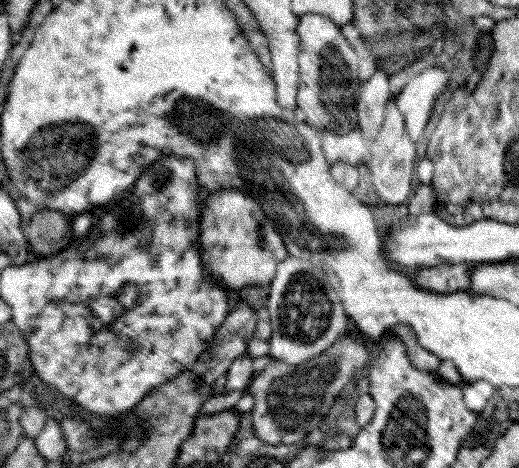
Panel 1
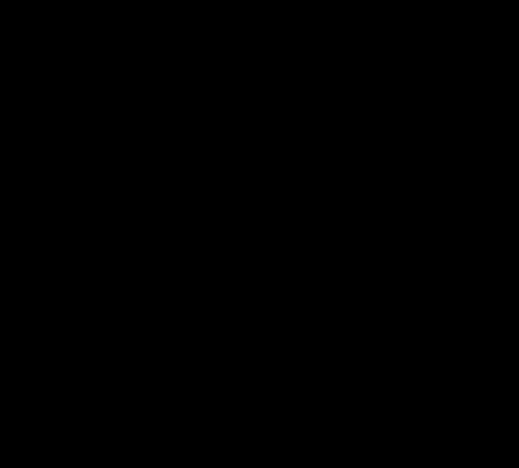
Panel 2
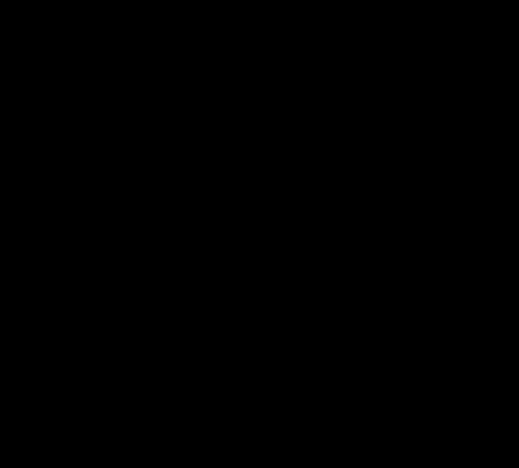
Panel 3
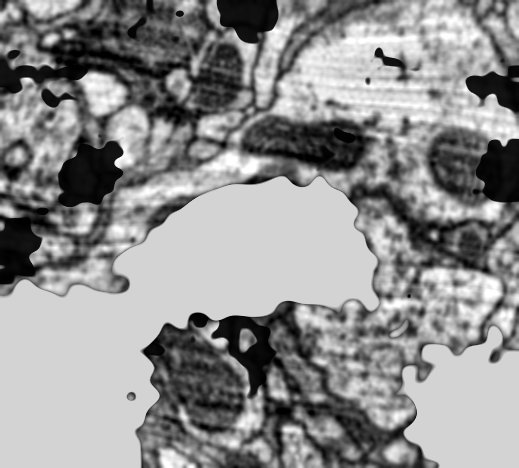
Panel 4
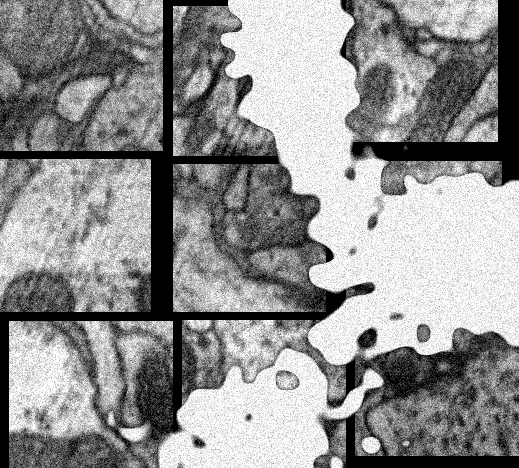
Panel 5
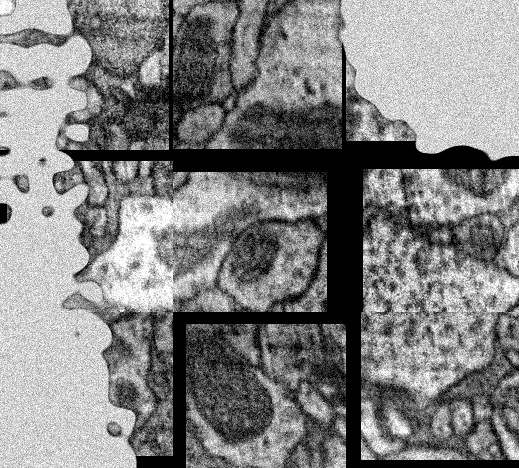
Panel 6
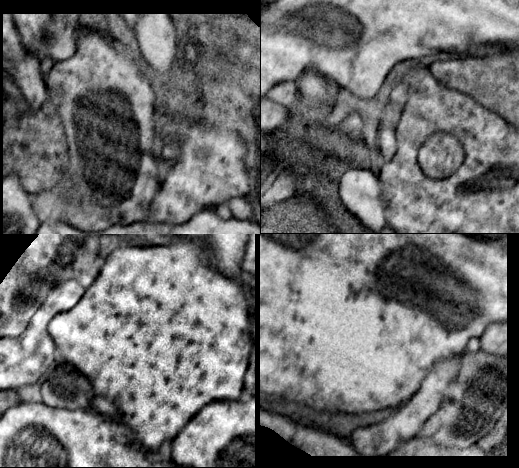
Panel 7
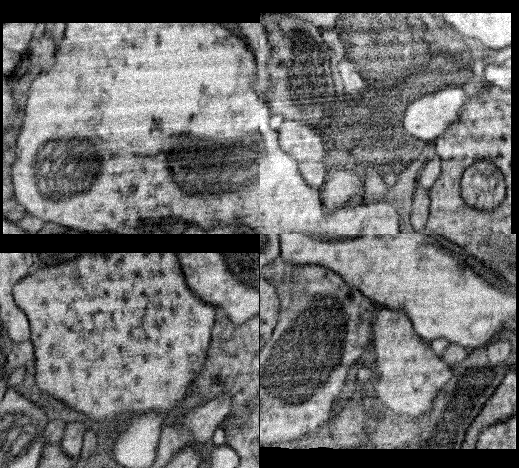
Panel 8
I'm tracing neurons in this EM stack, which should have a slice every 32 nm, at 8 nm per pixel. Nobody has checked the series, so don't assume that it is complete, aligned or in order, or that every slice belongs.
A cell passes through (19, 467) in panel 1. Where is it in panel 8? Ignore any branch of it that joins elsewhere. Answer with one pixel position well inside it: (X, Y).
(54, 462)

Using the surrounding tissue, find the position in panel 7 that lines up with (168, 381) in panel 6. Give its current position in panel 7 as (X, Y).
(160, 147)

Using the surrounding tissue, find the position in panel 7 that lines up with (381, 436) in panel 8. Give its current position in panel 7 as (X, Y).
(212, 103)

